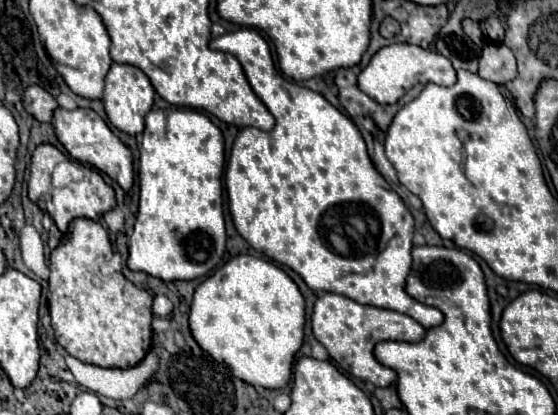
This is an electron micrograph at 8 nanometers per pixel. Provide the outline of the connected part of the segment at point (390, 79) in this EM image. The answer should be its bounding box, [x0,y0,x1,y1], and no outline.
[359,44,457,104]

